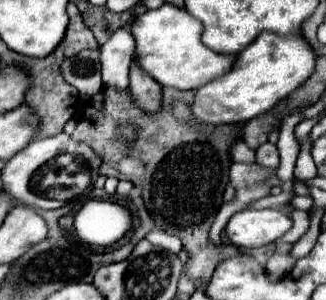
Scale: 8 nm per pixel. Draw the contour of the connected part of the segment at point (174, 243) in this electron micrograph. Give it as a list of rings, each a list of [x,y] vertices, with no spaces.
[[[158,229],[150,232],[145,238],[150,240],[151,244],[157,245],[161,249],[167,249],[167,251],[175,254],[179,253],[182,249],[181,240],[176,236],[166,233],[164,230]]]

